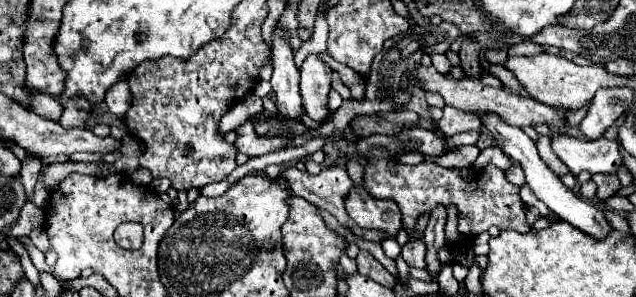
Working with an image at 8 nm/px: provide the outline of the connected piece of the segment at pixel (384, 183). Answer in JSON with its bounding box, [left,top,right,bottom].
[364,159,530,237]

